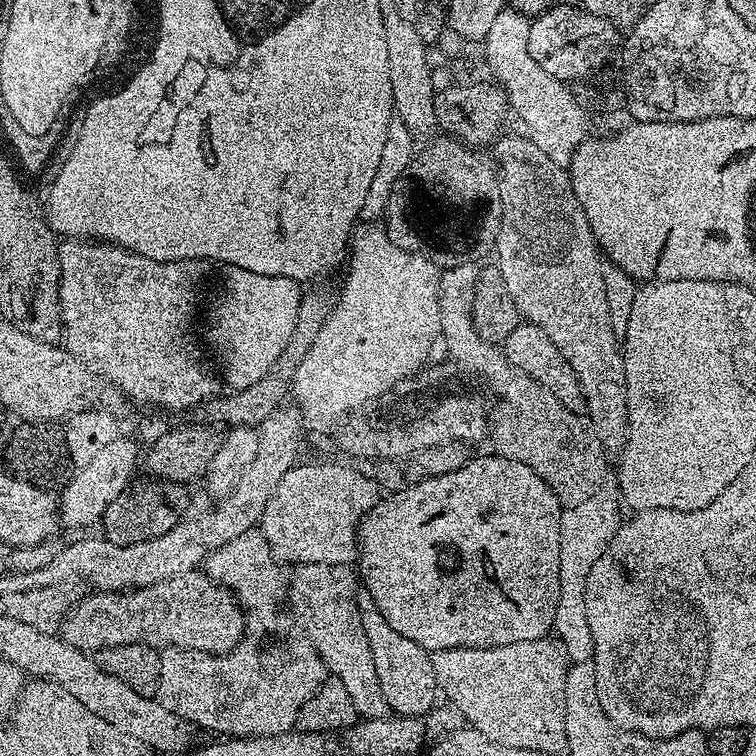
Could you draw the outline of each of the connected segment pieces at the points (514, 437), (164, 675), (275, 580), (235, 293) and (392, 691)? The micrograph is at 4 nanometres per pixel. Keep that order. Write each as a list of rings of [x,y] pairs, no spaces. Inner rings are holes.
[[[475,263],[454,266],[441,271],[440,335],[442,344],[448,347],[448,352],[452,355],[449,356],[451,363],[465,373],[477,372],[492,387],[493,394],[500,399],[496,408],[494,404],[490,412],[490,440],[492,436],[492,444],[496,447],[493,449],[499,455],[510,458],[514,462],[522,462],[522,466],[530,466],[530,470],[534,470],[534,474],[538,474],[538,478],[542,478],[546,486],[554,490],[554,494],[560,499],[564,508],[578,506],[578,502],[585,502],[586,498],[590,498],[610,476],[608,460],[604,457],[606,455],[604,444],[598,438],[592,421],[587,415],[566,410],[566,406],[562,406],[562,402],[558,402],[558,398],[550,394],[550,390],[546,390],[546,386],[534,382],[534,378],[530,378],[522,370],[513,366],[506,358],[503,347],[486,342],[480,337],[472,321],[474,286],[478,282],[479,273],[480,268]]]
[[[256,604],[246,612],[246,628],[238,646],[221,656],[213,652],[199,652],[189,648],[166,648],[160,652],[160,685],[156,696],[166,706],[174,710],[197,729],[209,728],[212,732],[221,732],[224,738],[251,738],[254,736],[281,736],[296,728],[298,710],[306,703],[306,698],[322,686],[326,678],[326,669],[322,658],[316,653],[311,640],[275,640],[268,627],[276,612],[268,604]]]
[[[253,530],[242,534],[242,538],[234,538],[234,542],[226,542],[226,546],[218,546],[208,555],[202,565],[203,571],[215,583],[232,591],[232,595],[241,602],[247,600],[280,600],[286,596],[286,572],[283,572],[281,561],[272,553],[259,531]]]
[[[231,266],[221,272],[224,273],[220,276],[220,297],[208,316],[206,344],[218,361],[223,383],[229,389],[239,390],[258,382],[278,362],[278,354],[286,350],[286,342],[290,342],[298,319],[302,288],[289,276],[254,274],[254,270]]]
[[[361,591],[357,595],[356,601],[362,618],[362,630],[366,630],[366,642],[370,642],[370,654],[374,654],[372,669],[374,674],[378,674],[378,686],[382,686],[382,698],[386,698],[389,709],[397,716],[423,718],[438,704],[438,685],[431,655],[425,648],[418,646],[418,642],[410,642],[410,638],[402,638],[402,634],[398,634],[398,630],[394,630],[394,626],[390,626],[390,622],[386,622],[386,618],[382,618],[382,610],[378,610],[378,606],[374,606],[374,598],[370,598],[368,592]]]

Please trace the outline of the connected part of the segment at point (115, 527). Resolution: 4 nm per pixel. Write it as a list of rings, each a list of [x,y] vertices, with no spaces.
[[[144,478],[141,484],[135,484],[114,498],[114,502],[110,502],[104,511],[103,539],[118,546],[134,546],[134,542],[150,542],[150,538],[162,538],[162,534],[181,524],[187,514],[190,492],[185,485],[155,478]]]

